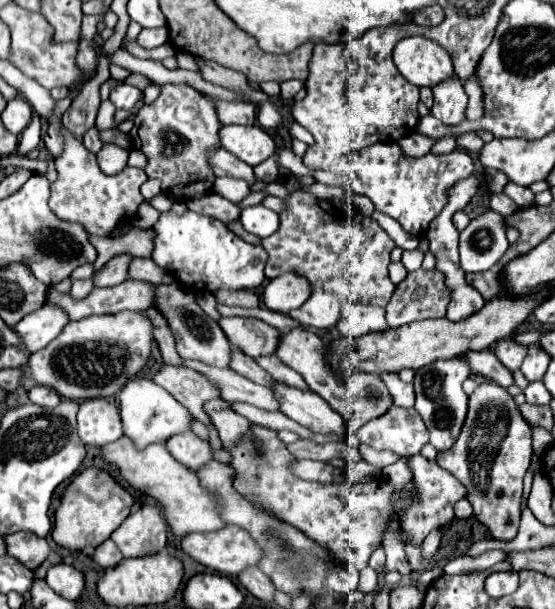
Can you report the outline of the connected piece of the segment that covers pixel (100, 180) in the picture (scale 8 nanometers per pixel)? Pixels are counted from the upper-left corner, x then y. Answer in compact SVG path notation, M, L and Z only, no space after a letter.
M63 128L63 136L67 138L67 142L61 158L55 160L59 176L51 184L49 208L55 212L55 216L67 222L81 224L89 234L107 236L119 224L119 220L125 220L125 214L129 210L137 212L139 204L143 202L139 188L147 180L147 174L141 168L127 166L123 172L115 176L107 176L101 172L95 154L89 152L83 146L83 142L75 140L65 128Z

